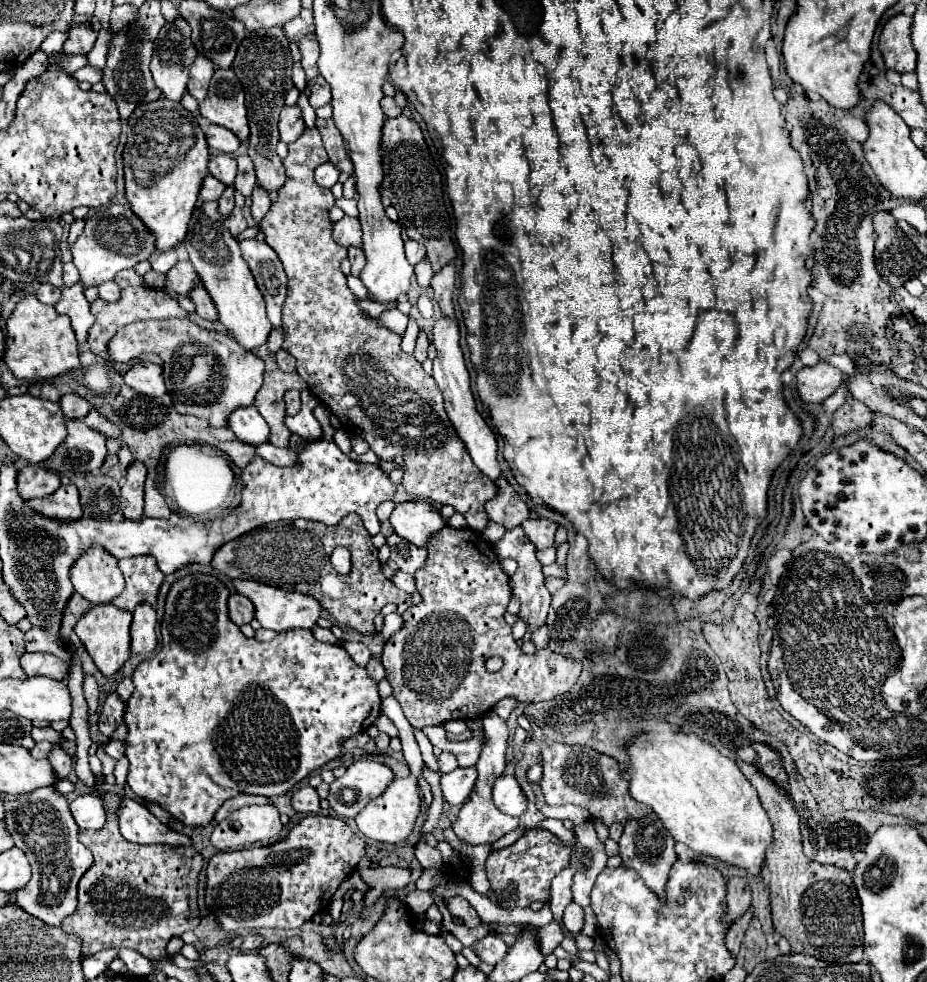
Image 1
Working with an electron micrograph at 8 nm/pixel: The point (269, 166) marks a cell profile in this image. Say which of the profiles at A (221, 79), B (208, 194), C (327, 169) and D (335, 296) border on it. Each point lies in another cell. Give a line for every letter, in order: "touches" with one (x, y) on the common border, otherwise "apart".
A: touches (244, 102)
B: apart
C: apart
D: touches (285, 175)

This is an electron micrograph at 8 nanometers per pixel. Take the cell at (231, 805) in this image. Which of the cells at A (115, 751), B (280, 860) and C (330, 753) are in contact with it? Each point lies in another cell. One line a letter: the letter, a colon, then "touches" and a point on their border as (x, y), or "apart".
A: apart
B: apart
C: touches (236, 796)

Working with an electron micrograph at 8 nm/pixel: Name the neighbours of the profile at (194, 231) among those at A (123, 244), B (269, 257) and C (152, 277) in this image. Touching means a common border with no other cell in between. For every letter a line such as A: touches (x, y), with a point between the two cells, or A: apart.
A: apart
B: touches (255, 284)
C: apart

